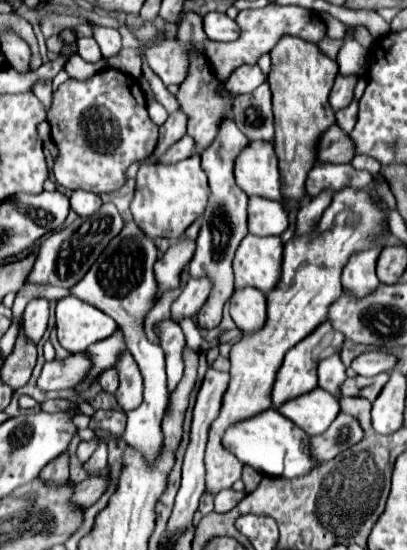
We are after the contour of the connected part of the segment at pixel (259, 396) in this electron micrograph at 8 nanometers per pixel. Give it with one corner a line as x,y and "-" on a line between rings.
342,188
334,194
332,204
324,210
320,224
312,236
296,236
284,246
284,260
280,270
280,284
266,296
268,300
268,320
260,332
244,334
230,350
230,384
222,400
218,418
210,426
208,446
206,446
206,490
220,492
230,488
242,476
242,464
234,454
222,446
224,430
240,420
256,416
272,408
270,392
278,368
282,366
284,354
306,338
316,326
328,318
328,308
340,298
342,266
348,262
352,252
360,252
368,244
368,236
376,232
386,240
386,212
372,200
368,190

